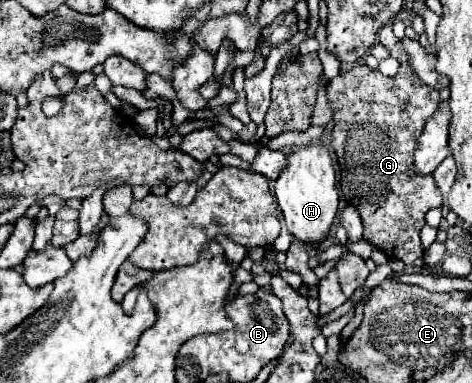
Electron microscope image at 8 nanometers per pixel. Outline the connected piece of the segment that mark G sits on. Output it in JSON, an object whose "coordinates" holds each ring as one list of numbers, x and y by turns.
{"coordinates":[[386,24,378,36,380,44,386,46,386,50,400,62,400,70,396,76,384,76,378,70,356,66,342,74,338,74,334,80,328,82,326,96,330,102,330,108,334,112,334,130,332,130,332,146,338,156,340,164,340,188,348,204,354,204,362,216,364,224,364,240,368,240,372,246,380,248,384,254,392,254,394,258,402,260,408,270,424,268,424,248,420,242,420,230,426,224,424,216,432,206,442,204,442,192,438,190,434,178,430,174,416,174,414,170,414,148,416,140,426,124,426,118,434,114,438,108,440,96,438,90,426,86,410,66,410,56,404,50,402,42,392,34,392,24]]}

